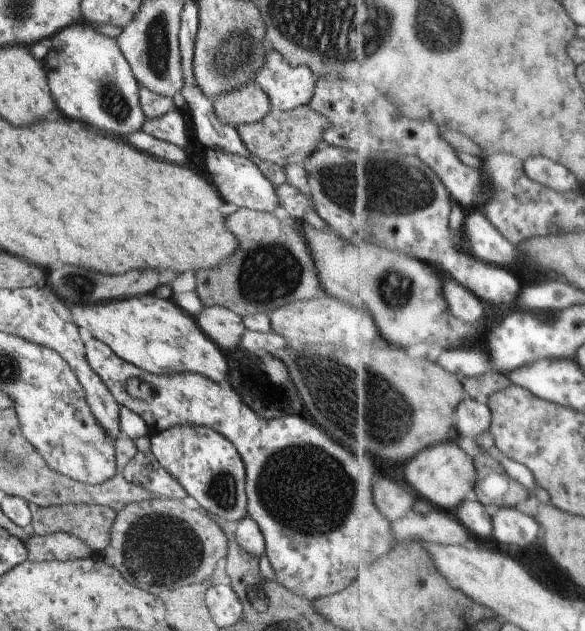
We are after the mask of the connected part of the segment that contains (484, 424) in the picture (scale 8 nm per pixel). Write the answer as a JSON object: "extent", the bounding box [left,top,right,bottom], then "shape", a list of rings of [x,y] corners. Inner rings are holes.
{"extent":[456,398,492,438],"shape":[[[477,398],[464,399],[459,410],[456,411],[456,430],[458,436],[477,438],[490,430],[492,424],[492,410],[487,402]]]}

